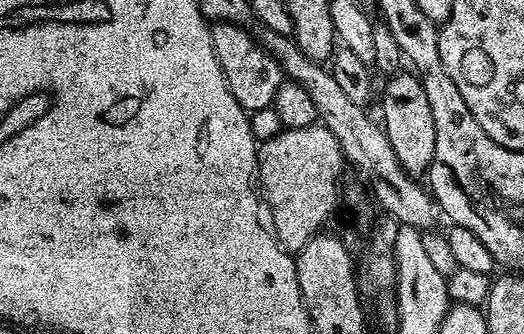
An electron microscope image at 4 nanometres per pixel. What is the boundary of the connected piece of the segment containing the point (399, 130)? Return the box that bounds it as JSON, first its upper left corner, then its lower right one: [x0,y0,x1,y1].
[380,73,434,177]

